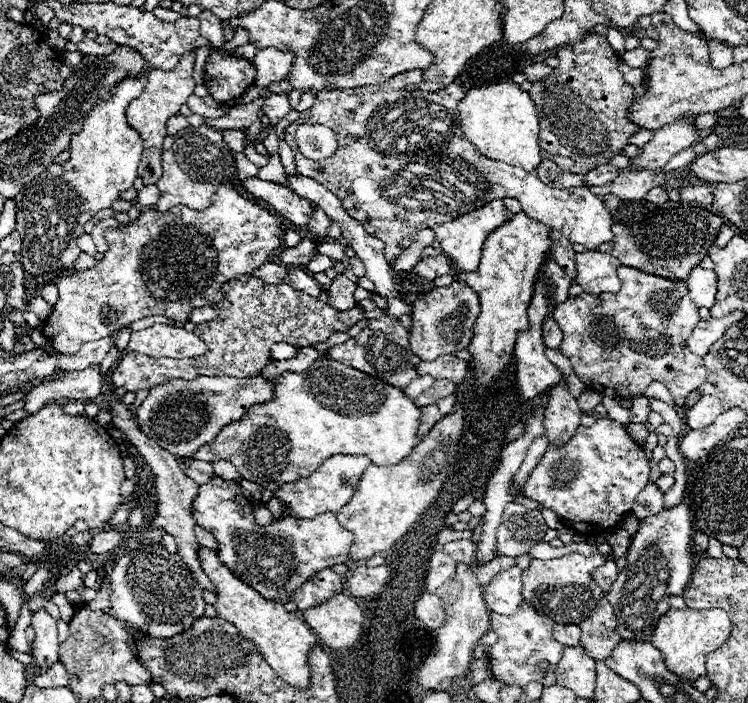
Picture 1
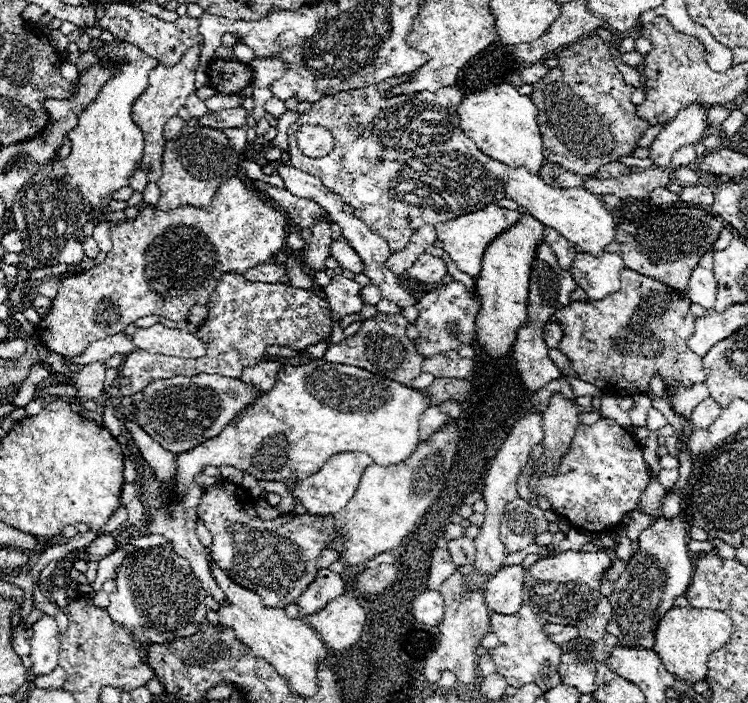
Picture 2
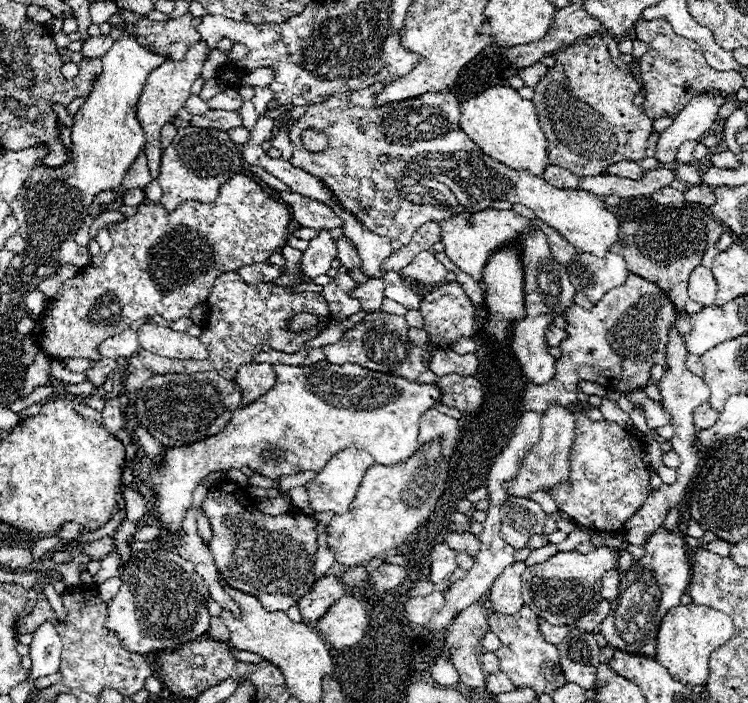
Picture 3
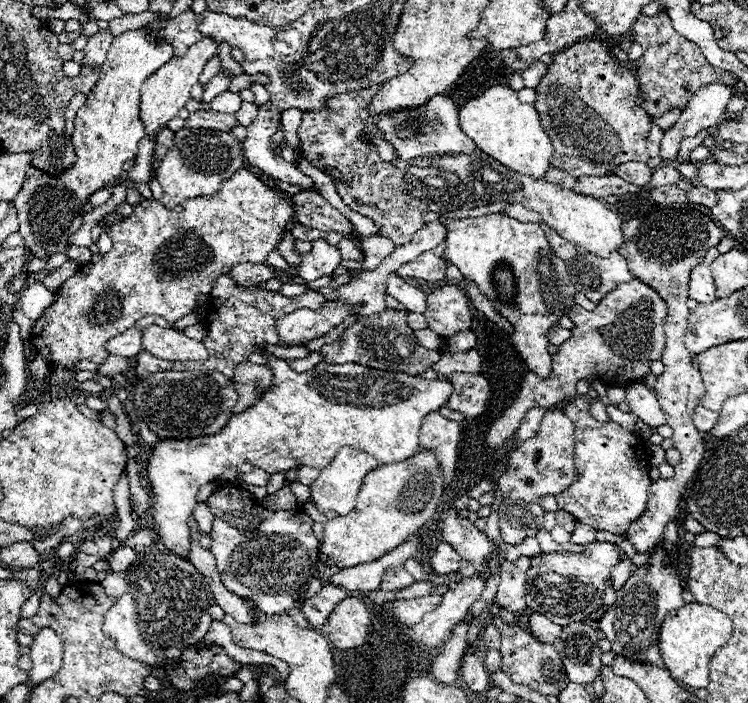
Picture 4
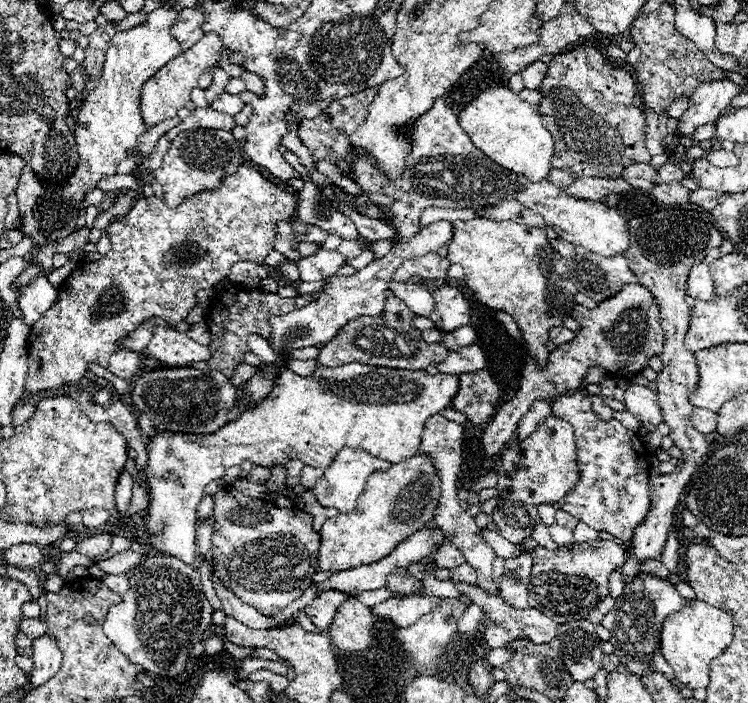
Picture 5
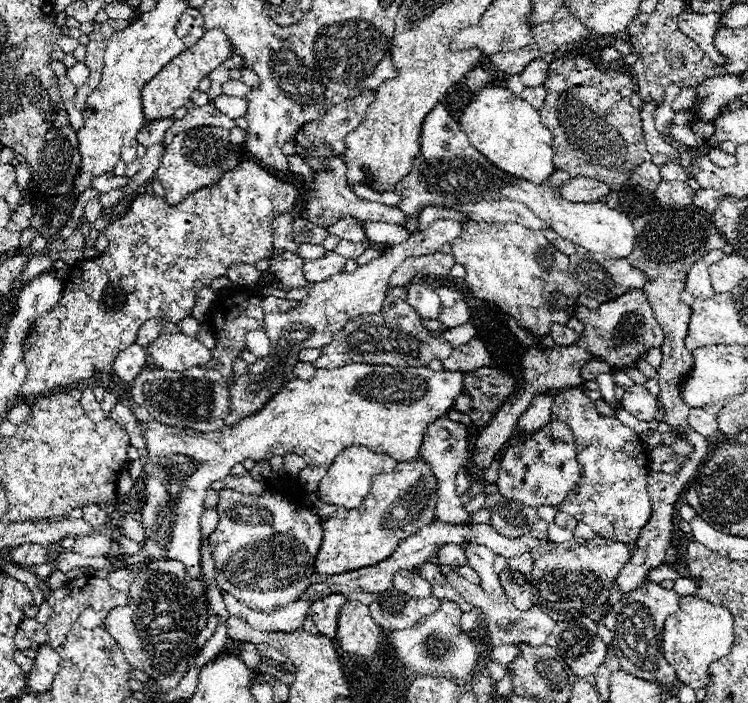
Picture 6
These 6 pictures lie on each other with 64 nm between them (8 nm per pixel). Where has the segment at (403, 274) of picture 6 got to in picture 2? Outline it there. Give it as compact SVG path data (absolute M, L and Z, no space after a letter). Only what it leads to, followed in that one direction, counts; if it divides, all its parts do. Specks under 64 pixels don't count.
M422 254L418 256L418 260L406 270L406 274L410 274L412 278L420 280L420 282L440 282L446 276L446 264L440 258L434 258L430 254Z

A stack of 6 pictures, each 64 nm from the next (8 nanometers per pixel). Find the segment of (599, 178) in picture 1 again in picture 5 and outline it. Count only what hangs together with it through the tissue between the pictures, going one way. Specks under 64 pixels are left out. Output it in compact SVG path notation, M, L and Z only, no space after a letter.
M632 164L622 172L622 178L632 184L634 188L644 188L650 190L656 184L656 168L650 164Z

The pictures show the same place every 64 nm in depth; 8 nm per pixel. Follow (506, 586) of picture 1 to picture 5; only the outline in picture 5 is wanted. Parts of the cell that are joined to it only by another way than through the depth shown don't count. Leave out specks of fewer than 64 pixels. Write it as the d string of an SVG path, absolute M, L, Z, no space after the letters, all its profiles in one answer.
M520 554L504 562L504 574L500 576L500 596L506 604L524 610L528 608L528 578L532 568L532 556Z

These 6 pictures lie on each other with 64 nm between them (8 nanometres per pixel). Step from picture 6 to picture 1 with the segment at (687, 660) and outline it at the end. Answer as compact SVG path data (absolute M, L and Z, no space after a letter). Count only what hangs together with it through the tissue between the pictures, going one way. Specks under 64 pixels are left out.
M670 608L670 612L666 612L662 620L658 620L656 630L652 634L652 644L658 646L658 650L662 652L662 660L666 668L670 668L670 672L686 680L698 680L700 676L706 674L706 656L718 650L730 638L730 630L732 630L730 616L720 608L710 610Z

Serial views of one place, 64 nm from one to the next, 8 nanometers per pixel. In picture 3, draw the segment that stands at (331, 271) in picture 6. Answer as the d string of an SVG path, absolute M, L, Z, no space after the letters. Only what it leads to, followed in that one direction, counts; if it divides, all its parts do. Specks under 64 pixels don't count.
M320 230L320 234L310 240L310 248L302 252L302 262L300 262L300 272L306 278L316 278L326 274L332 268L332 260L336 260L338 248L334 240L330 238L328 230Z

